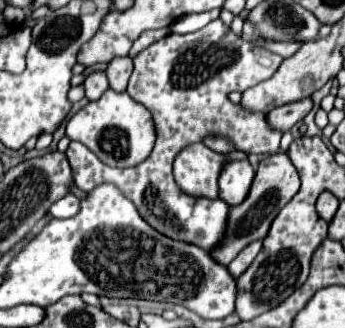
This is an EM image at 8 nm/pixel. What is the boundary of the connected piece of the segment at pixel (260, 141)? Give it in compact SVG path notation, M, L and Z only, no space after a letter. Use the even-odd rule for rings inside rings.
M215 19L215 21L211 21L209 25L205 25L203 29L199 29L199 31L195 31L195 33L187 33L187 35L175 35L175 33L169 33L169 35L165 35L163 39L159 39L159 41L155 41L153 45L149 45L147 49L143 49L143 51L141 51L141 53L139 53L139 55L137 55L137 57L133 59L133 63L135 63L135 69L133 69L133 75L131 75L131 79L129 79L129 87L127 87L127 93L129 93L129 95L131 95L131 97L133 97L135 101L139 101L139 103L143 103L143 105L145 105L145 107L149 109L149 113L151 113L151 117L153 117L153 125L155 125L155 135L157 135L157 139L155 139L155 147L153 147L153 151L151 151L151 155L149 155L149 157L147 157L147 159L145 159L143 163L139 163L139 165L135 165L135 167L129 167L129 169L113 169L113 167L109 167L109 165L105 165L103 161L99 161L99 159L97 159L97 155L95 155L93 151L89 151L89 149L87 149L85 145L81 145L79 141L71 141L71 145L69 145L69 149L67 149L67 159L69 159L69 163L71 163L71 169L73 169L73 179L75 179L75 185L77 185L79 189L83 189L83 191L93 191L93 189L95 189L95 187L99 187L101 183L113 183L115 187L119 187L119 191L121 191L121 193L123 193L123 195L125 195L125 197L127 197L129 201L133 201L133 205L137 207L137 211L141 213L141 217L143 217L143 219L145 219L145 221L147 221L147 223L149 223L151 227L155 227L157 231L161 231L163 235L167 235L167 237L171 237L171 239L177 239L177 241L185 241L185 243L195 243L195 245L199 245L199 247L201 247L201 249L205 249L205 251L213 251L213 249L215 249L215 247L217 247L217 245L221 243L221 237L225 237L225 227L227 227L227 221L229 221L229 205L227 205L225 201L221 201L221 199L217 199L217 201L211 201L211 199L195 199L195 197L189 197L189 195L183 195L183 193L181 193L181 189L177 187L177 183L175 183L175 180L174 180L173 161L175 161L175 157L177 157L177 153L179 153L181 149L185 149L185 147L187 147L189 143L197 143L197 141L199 141L199 143L203 143L204 138L209 137L209 135L224 135L231 140L231 143L233 143L233 145L235 145L235 147L237 147L239 151L245 151L245 153L277 153L277 151L279 151L281 135L283 135L283 133L281 133L281 131L273 131L273 129L271 129L271 127L269 127L269 125L265 123L265 113L247 113L247 111L243 111L243 109L241 109L239 105L233 105L233 103L229 101L229 97L227 97L227 95L229 95L231 91L241 91L241 93L243 93L245 89L249 89L249 87L253 87L253 85L257 85L257 83L261 83L261 81L265 81L265 79L269 79L269 77L271 77L271 75L273 75L273 73L277 71L277 67L281 65L281 61L283 61L283 59L281 59L279 55L275 55L275 53L271 53L271 51L267 51L267 49L259 49L259 47L255 47L255 45L251 45L251 43L247 43L247 41L243 41L241 37L237 37L237 35L235 35L235 33L233 33L231 29L227 29L227 27L225 27L225 25L221 23L221 19ZM165 89L177 89L177 91L175 91L173 95L165 95Z

